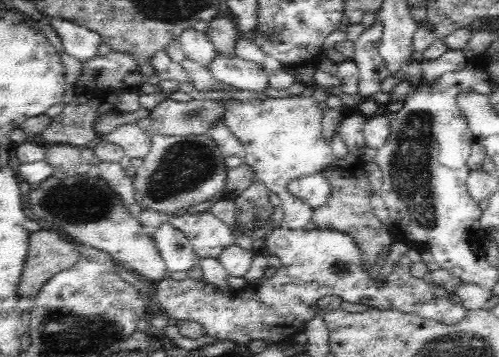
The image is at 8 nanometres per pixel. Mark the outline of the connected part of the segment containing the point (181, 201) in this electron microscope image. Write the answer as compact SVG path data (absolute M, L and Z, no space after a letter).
M151 133L150 139L150 151L132 178L134 197L141 210L151 209L171 216L211 201L223 190L227 169L221 149L210 136L170 137Z

